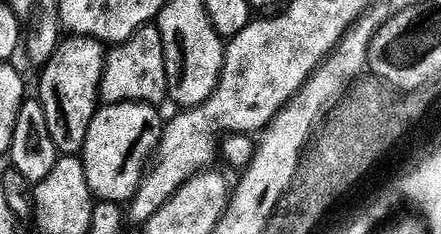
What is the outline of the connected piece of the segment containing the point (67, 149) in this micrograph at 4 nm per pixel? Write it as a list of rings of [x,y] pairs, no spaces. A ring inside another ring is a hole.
[[[69,35],[50,60],[41,67],[36,97],[46,113],[46,124],[56,150],[64,156],[79,155],[96,111],[99,109],[99,88],[104,74],[106,48],[96,38]]]

